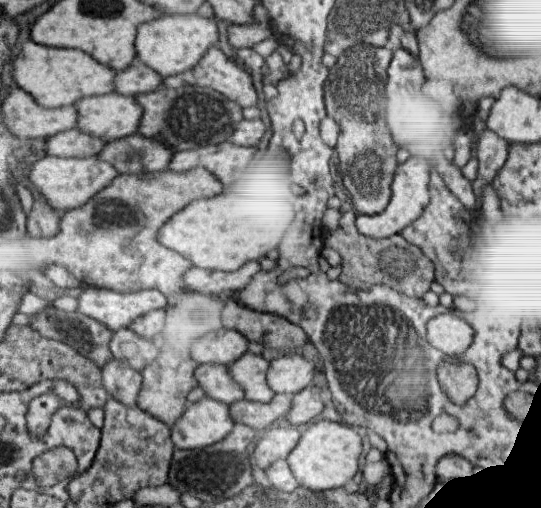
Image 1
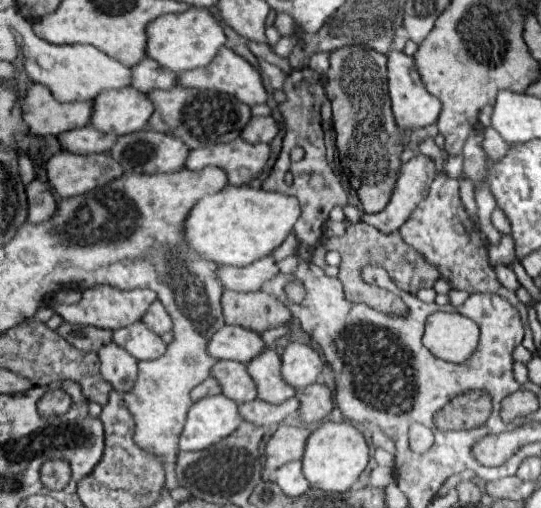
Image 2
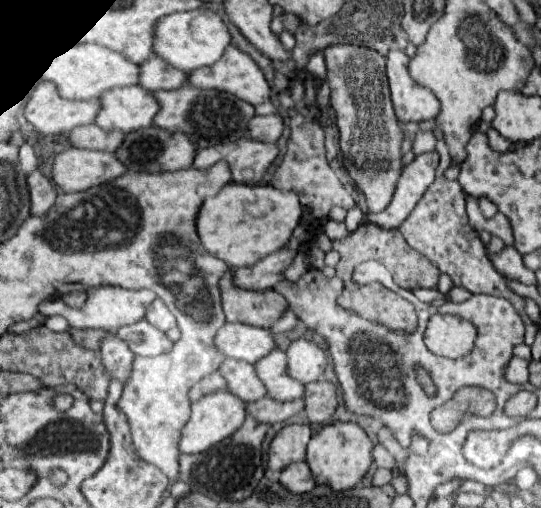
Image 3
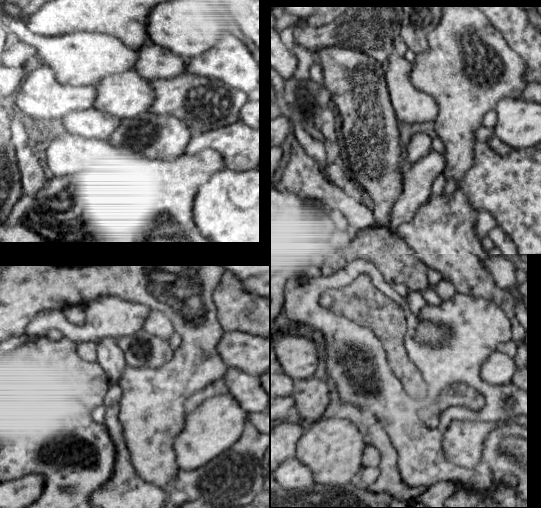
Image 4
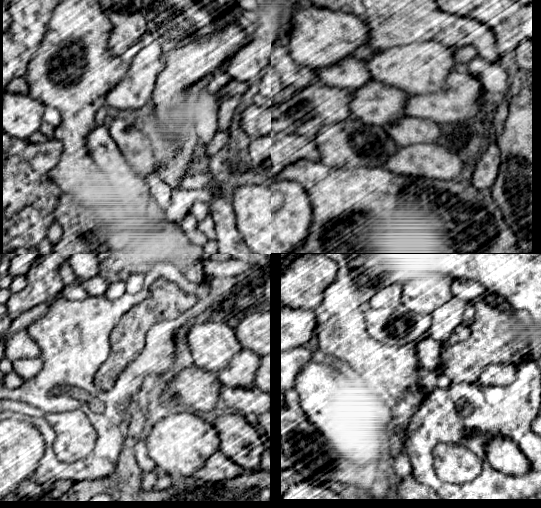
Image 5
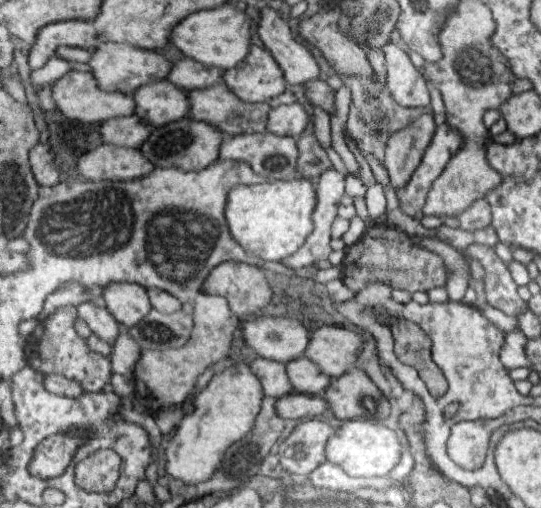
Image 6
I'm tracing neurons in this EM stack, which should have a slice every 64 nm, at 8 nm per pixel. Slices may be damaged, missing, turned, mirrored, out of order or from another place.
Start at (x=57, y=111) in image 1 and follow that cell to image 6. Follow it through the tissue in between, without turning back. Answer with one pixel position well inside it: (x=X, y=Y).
(x=78, y=97)

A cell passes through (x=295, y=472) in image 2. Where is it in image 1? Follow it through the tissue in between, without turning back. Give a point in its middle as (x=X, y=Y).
(x=280, y=473)

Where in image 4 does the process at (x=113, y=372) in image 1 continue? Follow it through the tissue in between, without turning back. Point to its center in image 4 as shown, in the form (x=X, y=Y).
(x=111, y=357)

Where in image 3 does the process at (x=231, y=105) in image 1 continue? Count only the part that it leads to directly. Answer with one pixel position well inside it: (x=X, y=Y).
(x=210, y=118)

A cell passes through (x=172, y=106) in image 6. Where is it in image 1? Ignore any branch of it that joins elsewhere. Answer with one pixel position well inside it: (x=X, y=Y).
(x=114, y=116)

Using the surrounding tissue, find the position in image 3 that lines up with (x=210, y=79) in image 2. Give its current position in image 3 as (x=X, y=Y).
(x=210, y=79)

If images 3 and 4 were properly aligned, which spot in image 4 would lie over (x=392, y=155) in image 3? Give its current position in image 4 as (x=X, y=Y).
(x=392, y=161)

